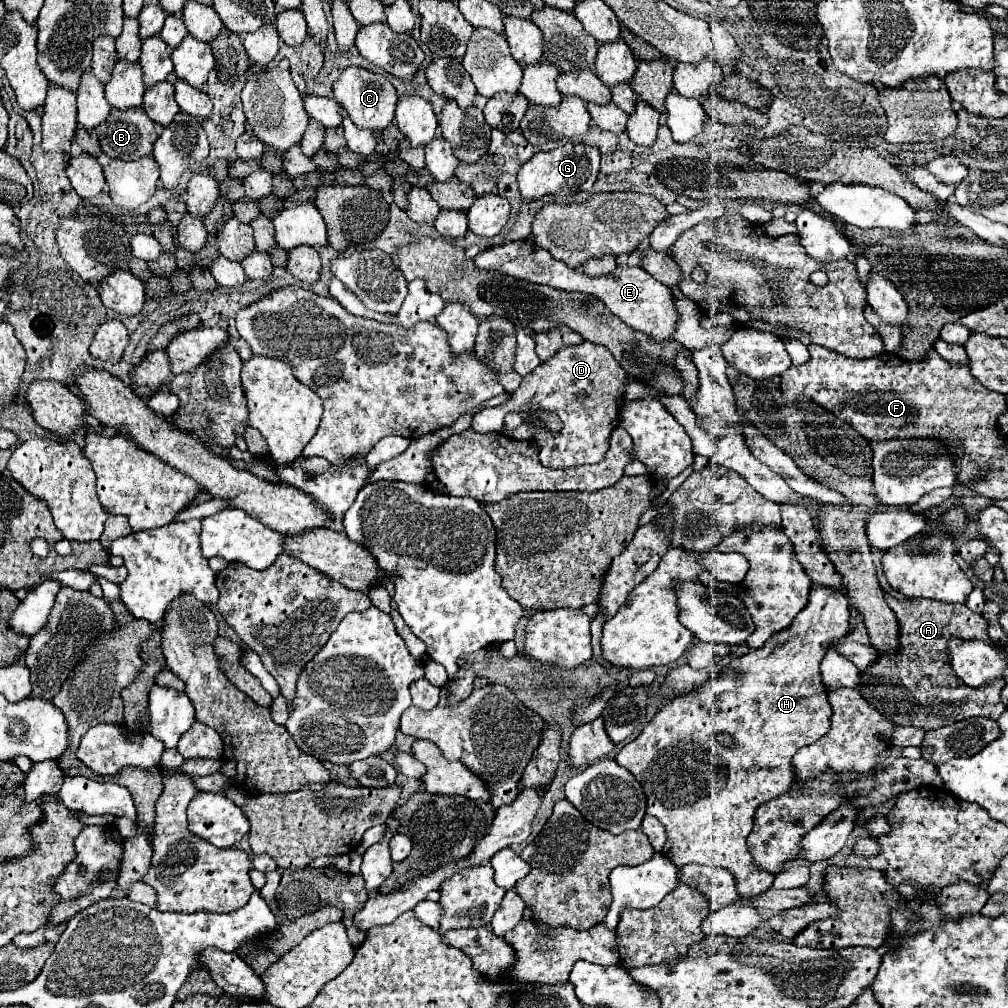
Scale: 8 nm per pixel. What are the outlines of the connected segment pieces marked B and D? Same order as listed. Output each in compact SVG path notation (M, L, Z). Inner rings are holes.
M133 107L127 111L111 109L97 131L101 151L111 159L123 161L151 155L153 143L157 139L157 127L141 107Z
M583 341L579 345L567 345L567 347L561 347L551 359L541 363L531 375L523 377L521 387L513 393L513 397L509 399L509 403L505 403L505 407L495 407L495 409L477 413L477 417L473 419L473 431L501 433L504 417L507 413L525 411L529 405L541 405L543 409L557 413L559 419L563 421L561 433L553 435L537 419L527 419L527 423L537 429L533 439L539 445L541 463L545 467L551 467L551 469L567 469L567 467L577 467L577 465L585 465L585 463L599 463L605 457L607 449L609 449L607 447L609 431L613 431L613 427L617 427L617 411L619 411L619 405L623 403L623 393L619 389L625 389L625 371L619 367L619 363L613 359L613 355L609 351L605 351L605 347L589 343L589 341ZM579 391L583 391L587 395L587 399L583 399L583 401L573 399Z

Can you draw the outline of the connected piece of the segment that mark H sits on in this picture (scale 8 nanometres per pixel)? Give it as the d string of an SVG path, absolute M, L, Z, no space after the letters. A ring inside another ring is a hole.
M813 583L811 585L811 593L809 593L809 601L807 605L801 609L801 613L793 619L793 623L779 631L777 635L773 635L769 639L769 643L765 643L765 647L757 649L757 651L749 651L737 659L731 661L731 665L721 673L717 675L715 679L709 679L705 683L705 687L701 691L693 691L689 695L683 695L683 697L677 697L677 699L671 699L669 703L665 703L655 715L653 719L645 725L645 729L641 731L641 735L637 739L633 739L631 743L627 743L615 757L615 761L625 767L627 771L631 771L635 775L635 779L643 785L645 789L645 795L647 795L647 813L657 817L661 821L661 825L665 827L665 833L667 833L667 843L663 847L663 855L677 867L683 867L687 863L697 863L697 865L715 865L715 867L723 867L727 871L733 873L735 877L735 883L737 883L737 891L741 897L757 897L761 895L763 891L767 891L775 879L775 875L771 875L769 871L763 871L759 869L755 863L753 863L753 855L749 853L745 841L747 841L747 835L751 833L753 829L753 815L755 815L755 809L761 805L761 803L767 803L767 801L773 801L777 799L779 795L783 795L785 791L789 791L793 779L795 779L795 773L793 773L793 755L805 747L805 745L811 745L815 743L817 739L821 739L829 727L831 727L831 705L827 703L827 689L823 685L823 679L821 679L821 673L819 673L819 663L821 659L825 657L827 649L829 649L829 639L839 639L839 637L845 637L849 631L849 601L845 599L845 593L835 589L835 587L825 587L825 585L819 585L819 583Z

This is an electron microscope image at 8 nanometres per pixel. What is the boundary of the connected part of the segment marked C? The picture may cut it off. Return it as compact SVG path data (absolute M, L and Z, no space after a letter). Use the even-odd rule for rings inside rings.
M345 67L341 71L339 79L333 83L333 97L341 103L341 107L349 113L351 121L357 127L371 129L371 131L381 131L385 129L395 115L395 103L397 103L397 91L395 87L379 73L371 73L363 67Z

